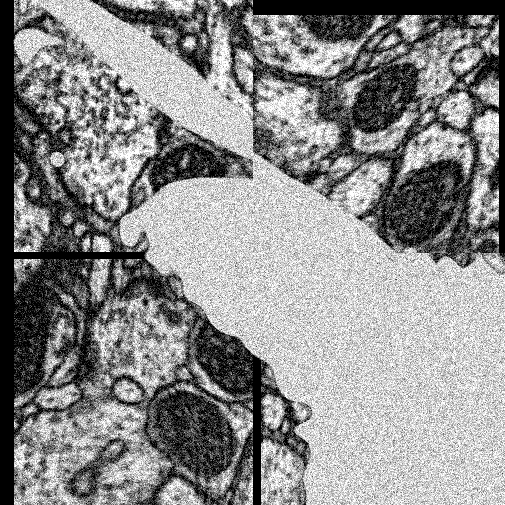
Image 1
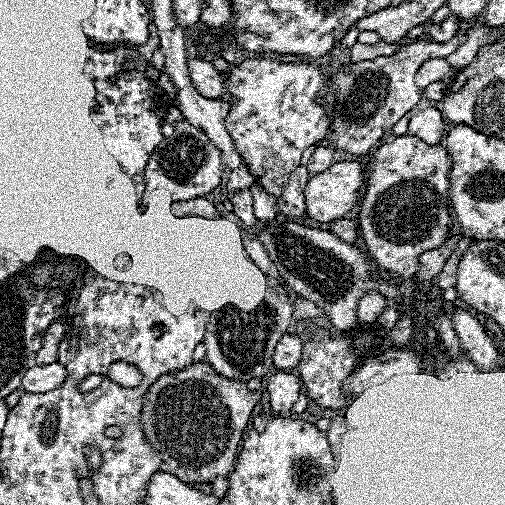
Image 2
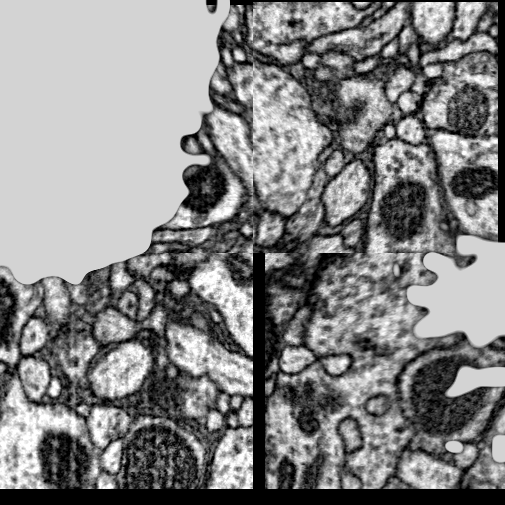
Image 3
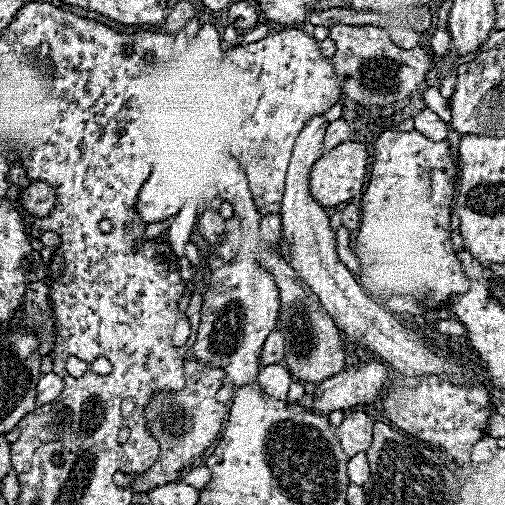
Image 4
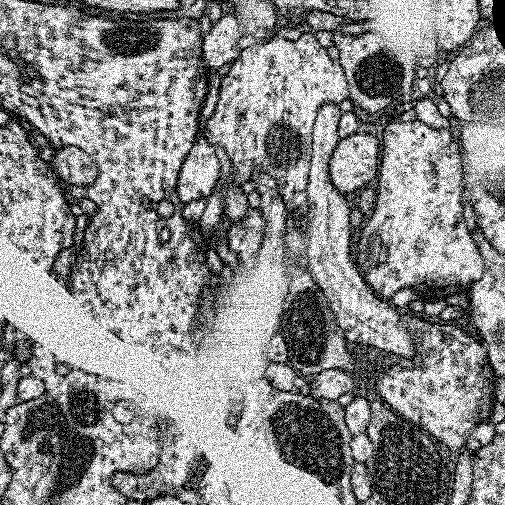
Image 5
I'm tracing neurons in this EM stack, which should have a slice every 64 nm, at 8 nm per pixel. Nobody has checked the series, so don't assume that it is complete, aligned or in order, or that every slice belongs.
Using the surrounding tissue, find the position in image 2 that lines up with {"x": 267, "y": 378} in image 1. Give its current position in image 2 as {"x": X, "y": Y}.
{"x": 280, "y": 357}

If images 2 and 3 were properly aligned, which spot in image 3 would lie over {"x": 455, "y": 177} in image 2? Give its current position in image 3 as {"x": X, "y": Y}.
{"x": 440, "y": 172}

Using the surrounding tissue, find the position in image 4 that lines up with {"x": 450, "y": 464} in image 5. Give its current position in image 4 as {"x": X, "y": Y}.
{"x": 454, "y": 482}

